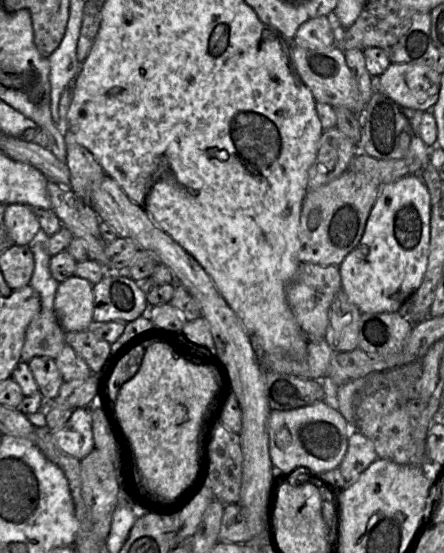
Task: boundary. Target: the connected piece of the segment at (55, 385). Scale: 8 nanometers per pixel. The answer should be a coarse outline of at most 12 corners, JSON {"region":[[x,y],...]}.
{"region":[[34,357],[39,393],[52,402],[65,382],[56,360]]}

